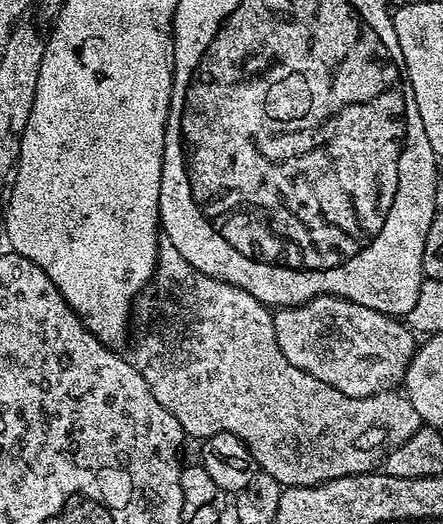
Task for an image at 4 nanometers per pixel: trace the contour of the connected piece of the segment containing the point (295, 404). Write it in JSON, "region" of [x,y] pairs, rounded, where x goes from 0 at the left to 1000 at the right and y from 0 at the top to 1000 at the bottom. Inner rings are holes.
{"region":[[[381,466],[359,468],[357,502],[348,513],[348,525],[302,571],[298,630],[300,635],[312,635],[305,645],[302,639],[298,645],[302,700],[312,704],[316,718],[325,718],[334,740],[343,740],[343,756],[352,756],[352,763],[361,763],[361,771],[370,771],[370,779],[397,794],[397,802],[411,811],[413,830],[458,840],[488,832],[497,824],[524,824],[524,832],[542,832],[542,840],[551,840],[551,847],[569,863],[585,899],[621,912],[639,931],[711,927],[725,920],[758,916],[767,908],[788,905],[833,905],[851,891],[844,889],[851,882],[856,887],[858,868],[865,863],[878,863],[889,853],[912,847],[912,840],[921,840],[921,832],[930,832],[957,809],[948,786],[939,786],[939,779],[930,779],[923,758],[914,750],[865,748],[828,760],[777,756],[777,748],[731,733],[731,725],[713,725],[713,718],[668,702],[668,695],[652,691],[650,679],[641,679],[641,672],[632,672],[632,656],[623,656],[619,601],[594,576],[578,573],[578,565],[551,557],[551,550],[533,550],[524,542],[499,538],[433,511],[433,504],[424,504],[424,496],[415,496],[415,489],[406,489],[406,481],[397,481],[397,473],[388,473]]]}

